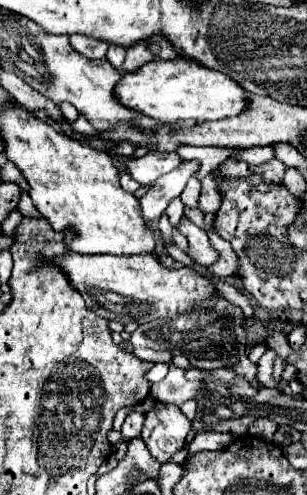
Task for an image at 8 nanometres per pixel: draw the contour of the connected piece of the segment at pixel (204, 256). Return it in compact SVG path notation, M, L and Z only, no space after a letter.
M184 214L180 224L178 224L178 232L182 232L188 242L190 242L190 250L188 254L198 262L198 264L204 264L204 266L212 266L216 260L218 260L218 252L212 250L210 242L208 242L208 236L204 232L200 232L198 226L194 226L190 222L190 218Z

